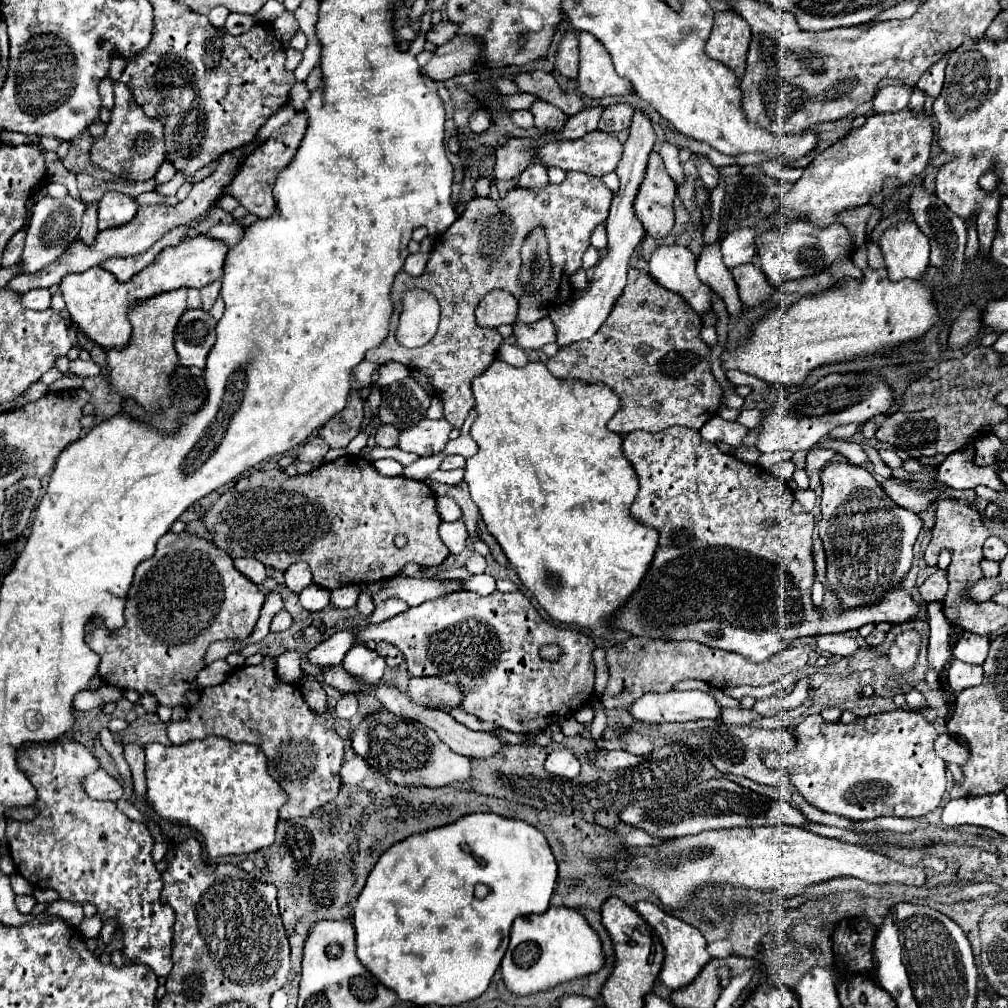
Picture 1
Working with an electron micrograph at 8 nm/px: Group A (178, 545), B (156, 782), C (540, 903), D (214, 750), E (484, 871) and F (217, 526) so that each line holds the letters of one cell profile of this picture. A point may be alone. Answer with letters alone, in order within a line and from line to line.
A
B D
C E
F

